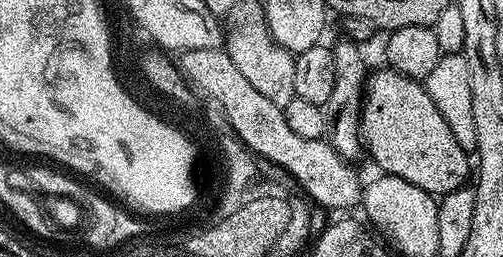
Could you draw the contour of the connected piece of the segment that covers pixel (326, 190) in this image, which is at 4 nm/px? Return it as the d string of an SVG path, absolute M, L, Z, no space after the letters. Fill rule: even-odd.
M222 47L180 52L177 67L203 96L207 95L207 98L219 104L232 130L256 157L264 156L269 163L284 168L321 207L351 208L360 203L361 183L358 174L351 169L354 167L337 155L326 139L306 140L293 134L293 130L289 130L289 122L285 122L283 109L269 102L269 98L264 98L242 76L233 58L229 58Z

